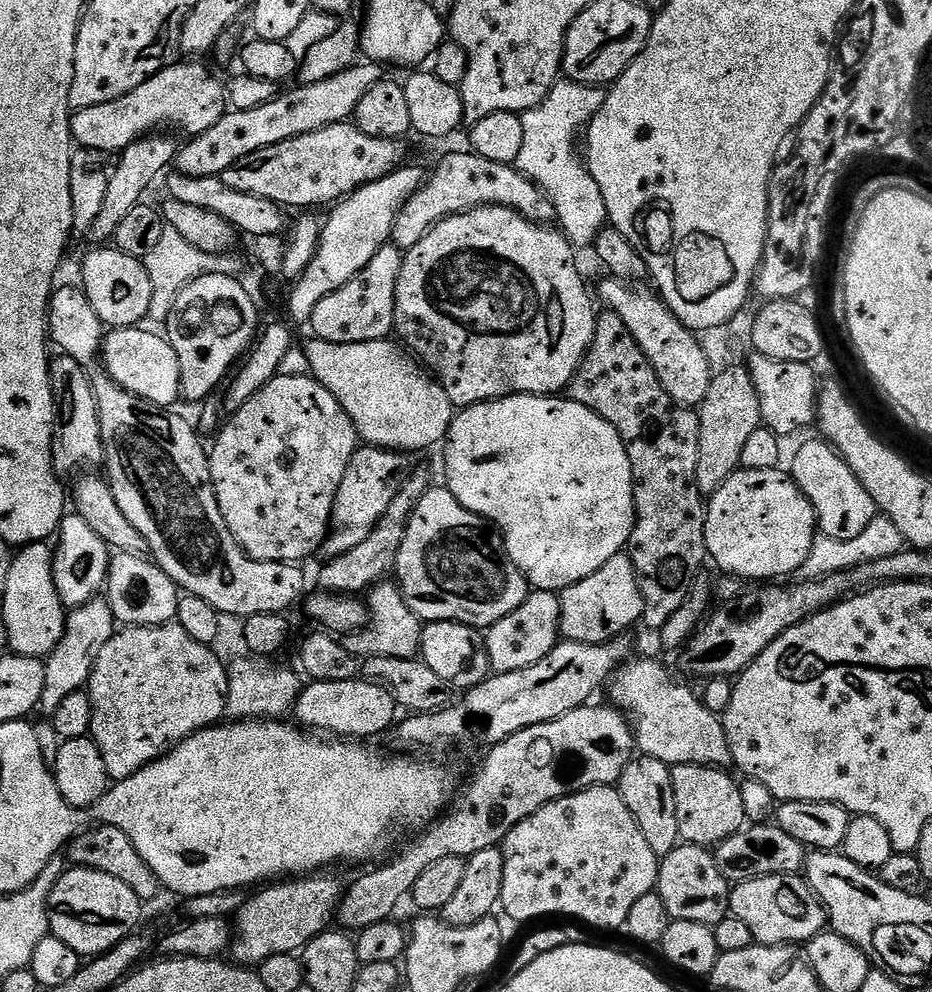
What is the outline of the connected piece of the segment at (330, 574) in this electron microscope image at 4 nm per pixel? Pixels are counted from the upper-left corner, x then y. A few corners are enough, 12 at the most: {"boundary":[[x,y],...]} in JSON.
{"boundary":[[417,469],[370,538],[327,561],[319,587],[364,594],[391,577],[408,520],[428,493]]}

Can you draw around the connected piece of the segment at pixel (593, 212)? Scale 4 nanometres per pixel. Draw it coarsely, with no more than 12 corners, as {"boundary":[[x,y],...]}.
{"boundary":[[561,78],[519,113],[515,167],[580,250],[608,224],[578,147],[607,97]]}

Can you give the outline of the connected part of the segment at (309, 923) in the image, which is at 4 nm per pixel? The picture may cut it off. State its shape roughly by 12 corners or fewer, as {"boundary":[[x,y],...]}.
{"boundary":[[332,874],[272,882],[234,917],[240,966],[296,954],[329,931]]}

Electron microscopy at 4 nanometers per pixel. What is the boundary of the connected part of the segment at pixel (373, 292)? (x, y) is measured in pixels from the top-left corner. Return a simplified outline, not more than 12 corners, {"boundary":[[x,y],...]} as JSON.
{"boundary":[[389,242],[314,307],[315,339],[389,339],[404,253]]}

